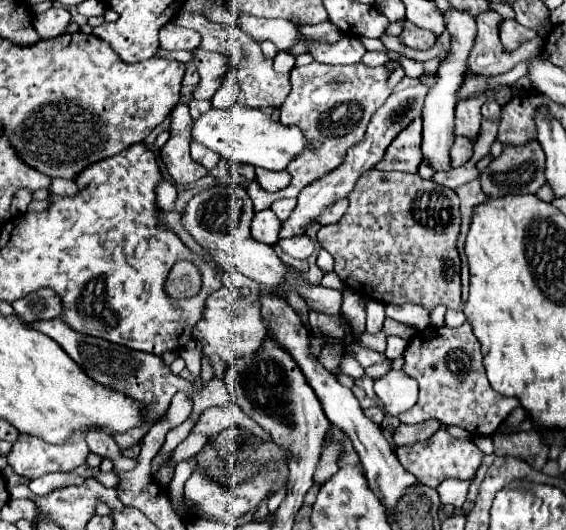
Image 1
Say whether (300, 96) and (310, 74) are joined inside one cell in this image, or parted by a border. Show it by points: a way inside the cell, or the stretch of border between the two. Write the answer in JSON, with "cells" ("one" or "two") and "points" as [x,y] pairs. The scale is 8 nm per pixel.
{"cells":"one","points":[[309,86]]}

